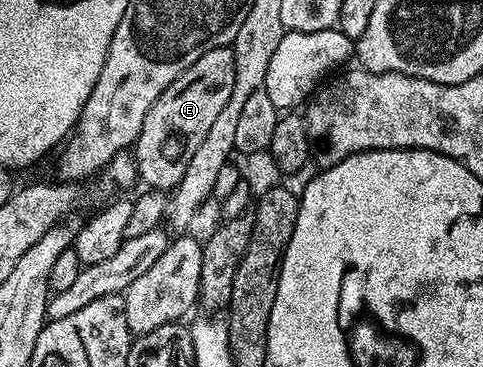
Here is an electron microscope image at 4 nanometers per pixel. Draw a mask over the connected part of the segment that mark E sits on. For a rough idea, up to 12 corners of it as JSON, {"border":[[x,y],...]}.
{"border":[[232,46],[147,109],[137,178],[172,192],[235,89]]}

